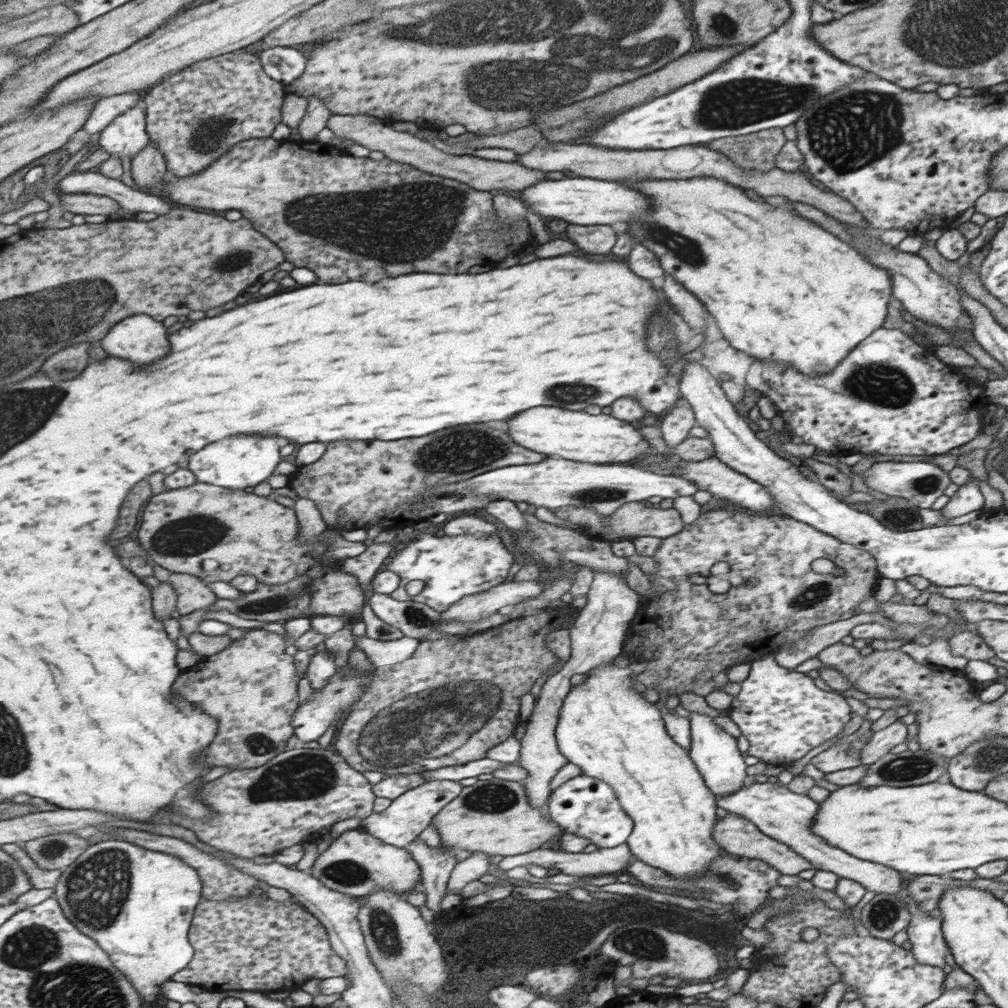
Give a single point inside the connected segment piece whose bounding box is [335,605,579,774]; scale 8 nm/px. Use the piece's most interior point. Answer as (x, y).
(454, 699)

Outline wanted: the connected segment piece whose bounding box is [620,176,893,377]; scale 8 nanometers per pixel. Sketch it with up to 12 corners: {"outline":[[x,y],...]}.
{"outline":[[709,176],[622,179],[628,224],[748,356],[809,377],[892,273]]}

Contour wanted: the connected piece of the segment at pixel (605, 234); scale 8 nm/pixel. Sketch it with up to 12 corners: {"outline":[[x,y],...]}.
{"outline":[[568,226],[568,238],[588,254],[608,254],[612,226]]}

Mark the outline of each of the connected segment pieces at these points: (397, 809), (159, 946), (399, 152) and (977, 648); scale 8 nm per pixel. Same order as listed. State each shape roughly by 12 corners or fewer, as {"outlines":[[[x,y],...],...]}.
{"outlines":[[[453,780],[426,781],[358,828],[406,848],[461,793]],[[114,839],[56,898],[145,1002],[197,952],[181,856]],[[368,115],[329,128],[419,171],[482,191],[546,180],[519,162],[452,155]],[[973,627],[948,641],[954,656],[983,661],[994,651]]]}

